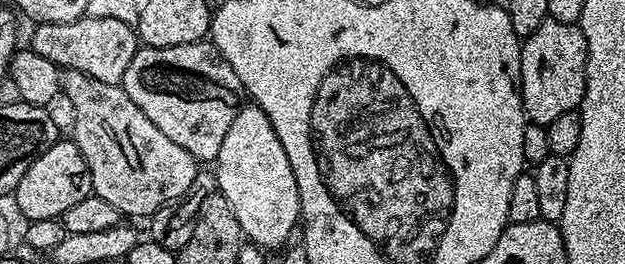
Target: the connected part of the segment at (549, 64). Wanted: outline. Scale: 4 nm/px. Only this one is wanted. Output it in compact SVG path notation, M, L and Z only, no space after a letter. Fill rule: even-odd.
M570 22L542 24L538 32L523 39L520 48L520 98L529 123L546 127L562 112L580 109L586 88L588 45L579 25Z

